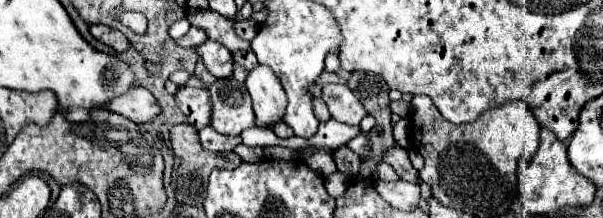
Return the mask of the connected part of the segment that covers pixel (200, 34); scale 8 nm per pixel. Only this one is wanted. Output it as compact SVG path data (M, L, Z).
M190 26L188 34L186 34L184 38L180 38L180 40L176 40L176 44L180 44L180 46L200 46L200 44L204 44L206 40L208 40L208 34L206 34L202 28Z

